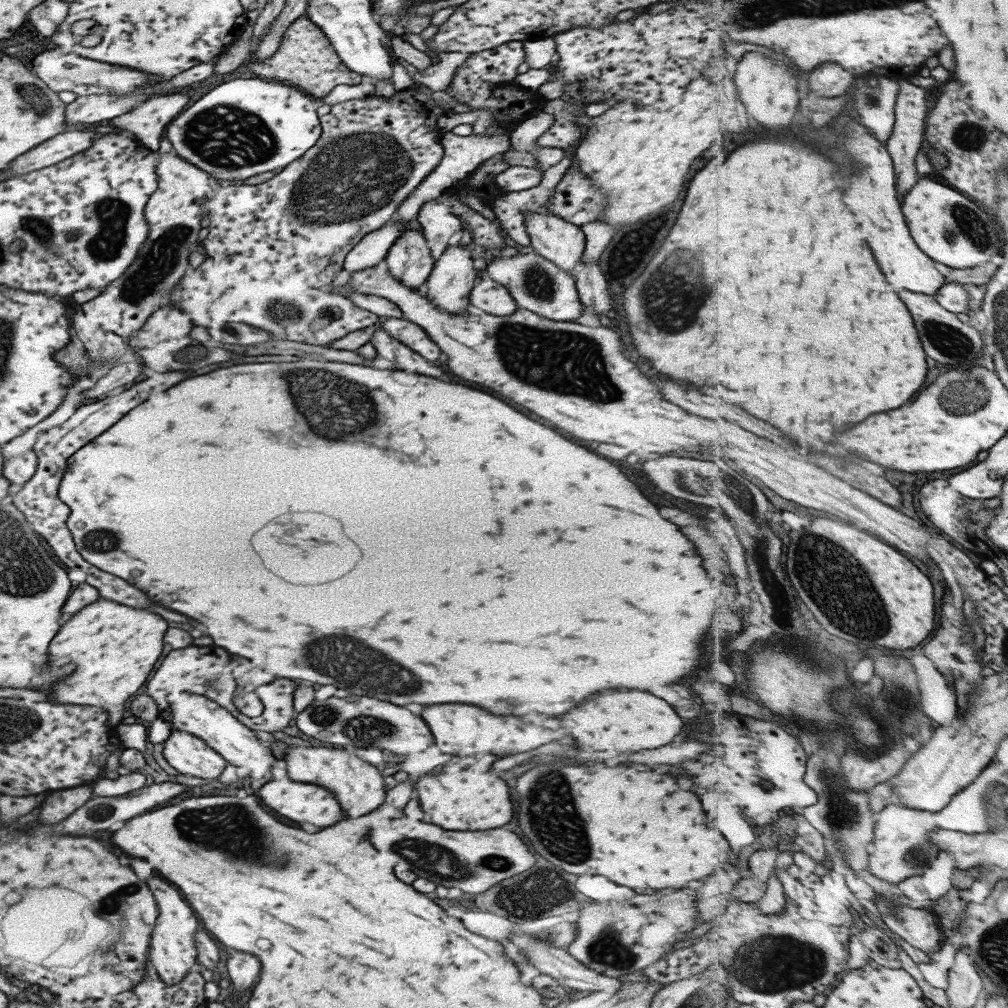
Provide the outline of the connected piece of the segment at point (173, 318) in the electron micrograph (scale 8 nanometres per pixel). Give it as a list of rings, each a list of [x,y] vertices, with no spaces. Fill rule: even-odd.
[[[172,303],[152,313],[149,320],[146,320],[146,324],[135,332],[134,337],[128,337],[128,340],[134,352],[172,338],[178,339],[180,336],[186,336],[190,334],[192,326],[194,326],[192,322],[182,320],[182,312]]]

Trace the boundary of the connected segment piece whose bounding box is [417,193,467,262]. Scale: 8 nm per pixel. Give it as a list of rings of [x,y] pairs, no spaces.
[[[444,193],[437,198],[428,200],[426,204],[422,204],[417,214],[417,220],[420,222],[424,236],[426,237],[427,245],[430,247],[433,259],[435,262],[439,256],[448,247],[448,240],[452,234],[464,230],[467,226],[462,226],[456,214],[462,214],[462,210],[450,212],[444,206]]]

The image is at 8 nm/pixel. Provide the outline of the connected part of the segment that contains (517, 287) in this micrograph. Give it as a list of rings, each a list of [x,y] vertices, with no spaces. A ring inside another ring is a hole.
[[[536,251],[519,252],[516,256],[507,258],[496,256],[491,259],[487,267],[490,278],[508,289],[520,309],[526,309],[541,317],[560,322],[575,322],[582,316],[583,306],[579,301],[575,278]]]

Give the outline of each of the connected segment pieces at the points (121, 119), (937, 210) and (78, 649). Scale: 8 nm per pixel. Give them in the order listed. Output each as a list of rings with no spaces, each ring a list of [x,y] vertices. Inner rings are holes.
[[[186,94],[162,95],[145,100],[140,106],[120,116],[103,122],[120,130],[128,130],[138,138],[146,148],[158,152],[160,138],[170,124],[188,104]]]
[[[930,178],[920,180],[920,184],[910,191],[904,200],[906,216],[918,244],[934,260],[953,268],[976,268],[992,262],[994,256],[1004,256],[1003,226],[990,216],[980,204],[970,200],[946,184],[934,182]]]
[[[104,598],[100,600],[102,602],[94,602],[74,614],[52,640],[50,662],[54,666],[72,664],[74,668],[64,680],[56,682],[54,688],[48,690],[48,696],[66,704],[106,708],[110,724],[116,727],[123,720],[124,704],[147,683],[156,662],[160,660],[165,644],[162,636],[168,624],[152,612],[108,602]]]

